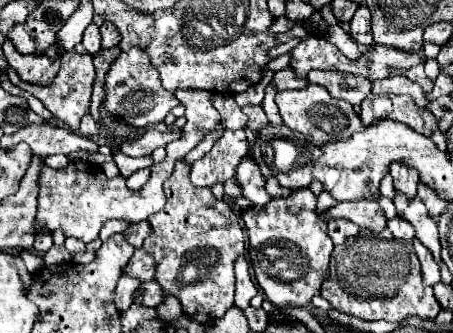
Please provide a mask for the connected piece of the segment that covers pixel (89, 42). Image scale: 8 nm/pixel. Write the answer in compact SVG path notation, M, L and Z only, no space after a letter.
M94 23L86 27L82 45L84 45L86 53L90 53L90 55L96 55L100 51L100 31L98 31L98 27Z

